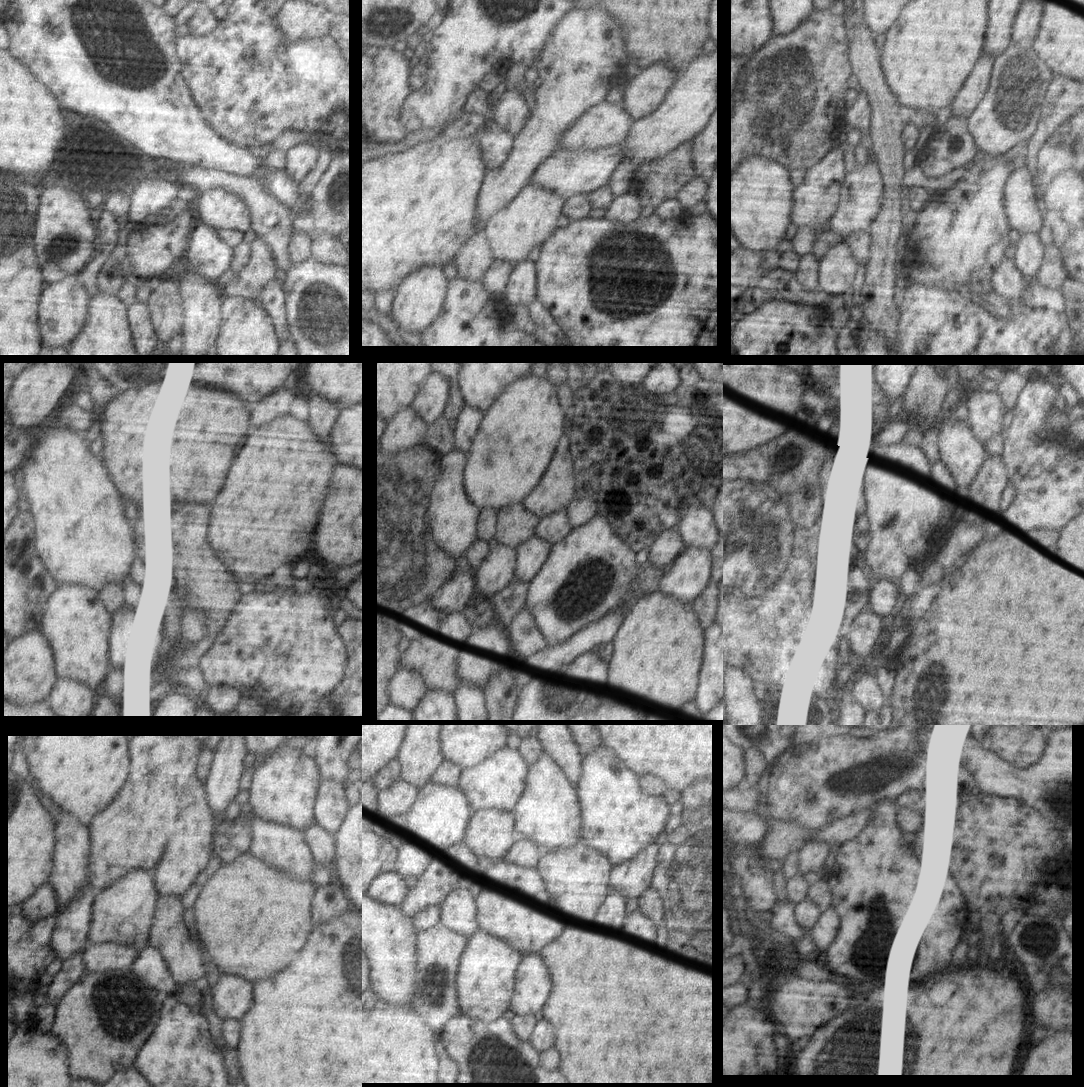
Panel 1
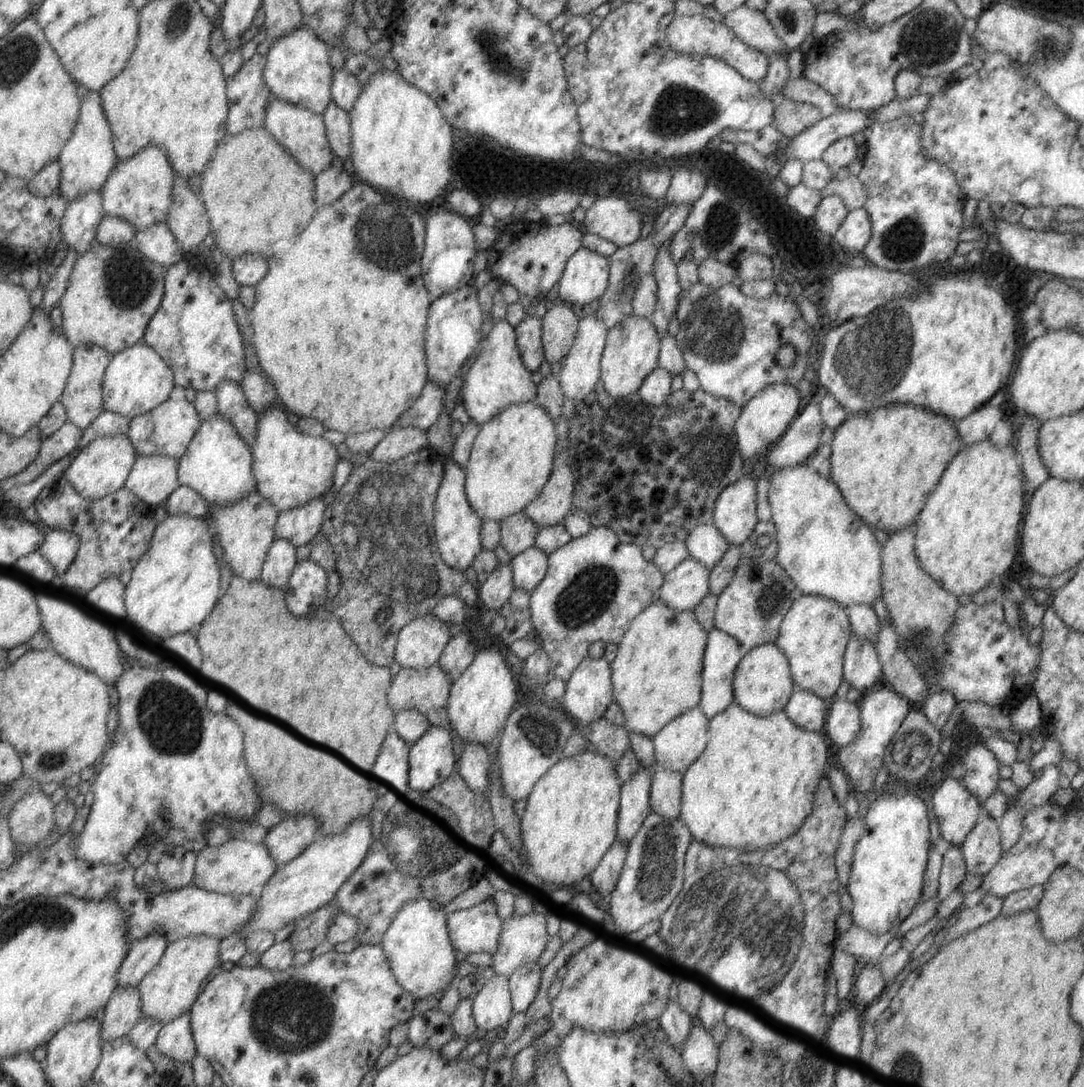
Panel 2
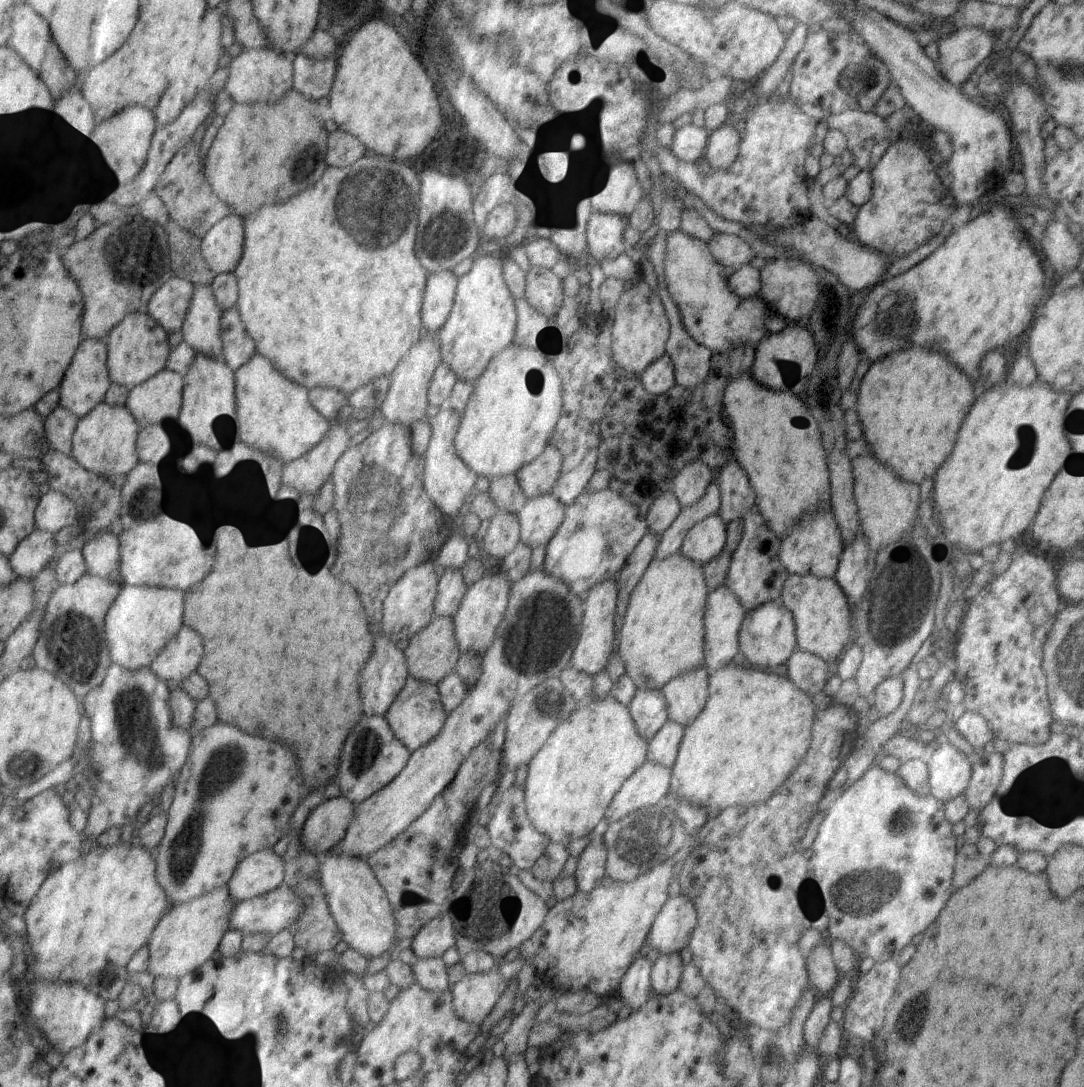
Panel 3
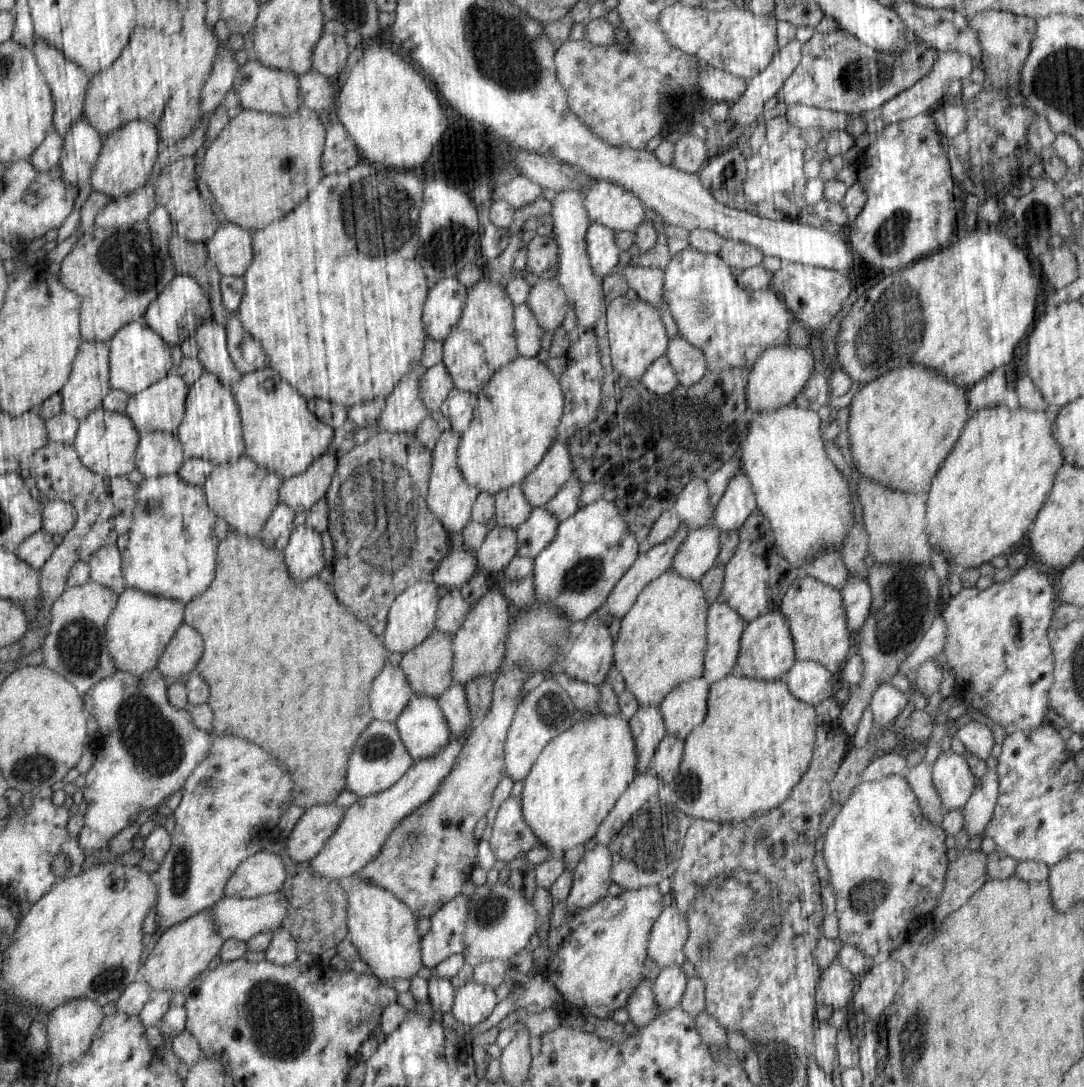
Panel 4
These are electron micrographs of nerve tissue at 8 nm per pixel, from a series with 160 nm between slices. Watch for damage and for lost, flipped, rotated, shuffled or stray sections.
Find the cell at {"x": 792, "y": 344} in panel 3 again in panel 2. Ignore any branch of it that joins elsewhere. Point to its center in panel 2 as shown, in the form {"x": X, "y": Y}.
{"x": 761, "y": 422}

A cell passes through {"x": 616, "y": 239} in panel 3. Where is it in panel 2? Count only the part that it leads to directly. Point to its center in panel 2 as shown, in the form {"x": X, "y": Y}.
{"x": 585, "y": 277}

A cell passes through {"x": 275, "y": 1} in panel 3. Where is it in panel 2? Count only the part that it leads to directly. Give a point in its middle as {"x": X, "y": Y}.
{"x": 297, "y": 68}

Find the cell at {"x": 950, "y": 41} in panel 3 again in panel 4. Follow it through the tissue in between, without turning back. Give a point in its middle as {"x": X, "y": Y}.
{"x": 918, "y": 99}

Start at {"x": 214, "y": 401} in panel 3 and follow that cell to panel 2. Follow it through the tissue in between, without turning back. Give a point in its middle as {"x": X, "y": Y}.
{"x": 216, "y": 464}

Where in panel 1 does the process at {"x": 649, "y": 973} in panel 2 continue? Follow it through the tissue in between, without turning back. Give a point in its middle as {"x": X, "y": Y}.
{"x": 959, "y": 238}

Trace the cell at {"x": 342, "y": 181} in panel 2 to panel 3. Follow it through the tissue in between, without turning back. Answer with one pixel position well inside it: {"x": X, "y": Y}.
{"x": 342, "y": 149}

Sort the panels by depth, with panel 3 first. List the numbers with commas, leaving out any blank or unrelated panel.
3, 4, 1, 2

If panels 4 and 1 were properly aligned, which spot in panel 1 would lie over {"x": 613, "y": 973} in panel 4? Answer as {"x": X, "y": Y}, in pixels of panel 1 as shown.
{"x": 970, "y": 229}

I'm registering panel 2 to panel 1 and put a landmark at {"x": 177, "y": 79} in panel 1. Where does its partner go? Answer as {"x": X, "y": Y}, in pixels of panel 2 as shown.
{"x": 560, "y": 87}

